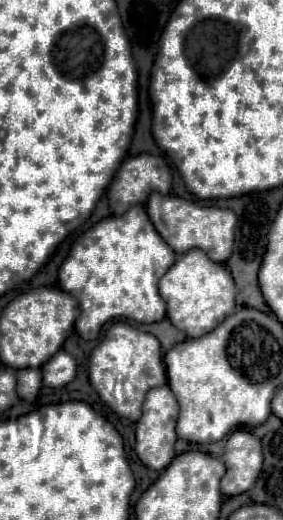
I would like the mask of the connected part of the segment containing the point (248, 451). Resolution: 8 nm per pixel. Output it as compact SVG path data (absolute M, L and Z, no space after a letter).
M247 431L231 433L225 445L223 461L227 465L227 473L221 479L221 493L231 497L249 491L263 465L261 441Z

